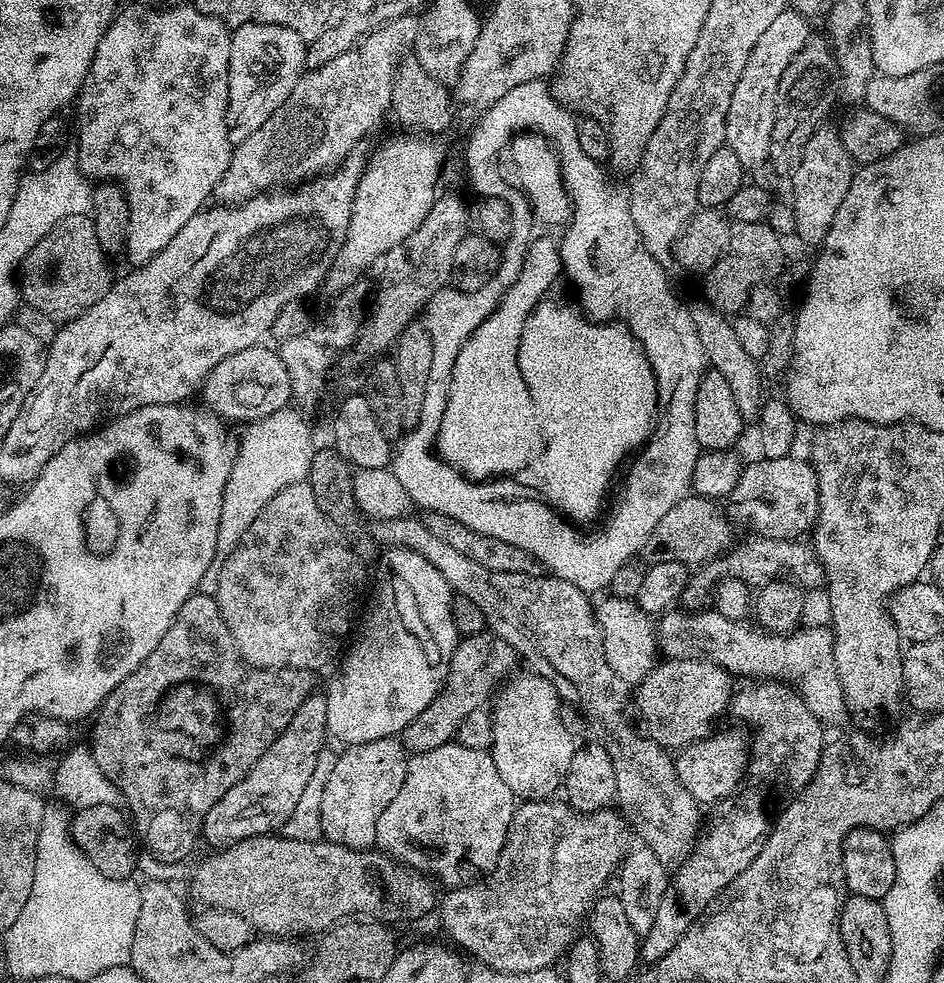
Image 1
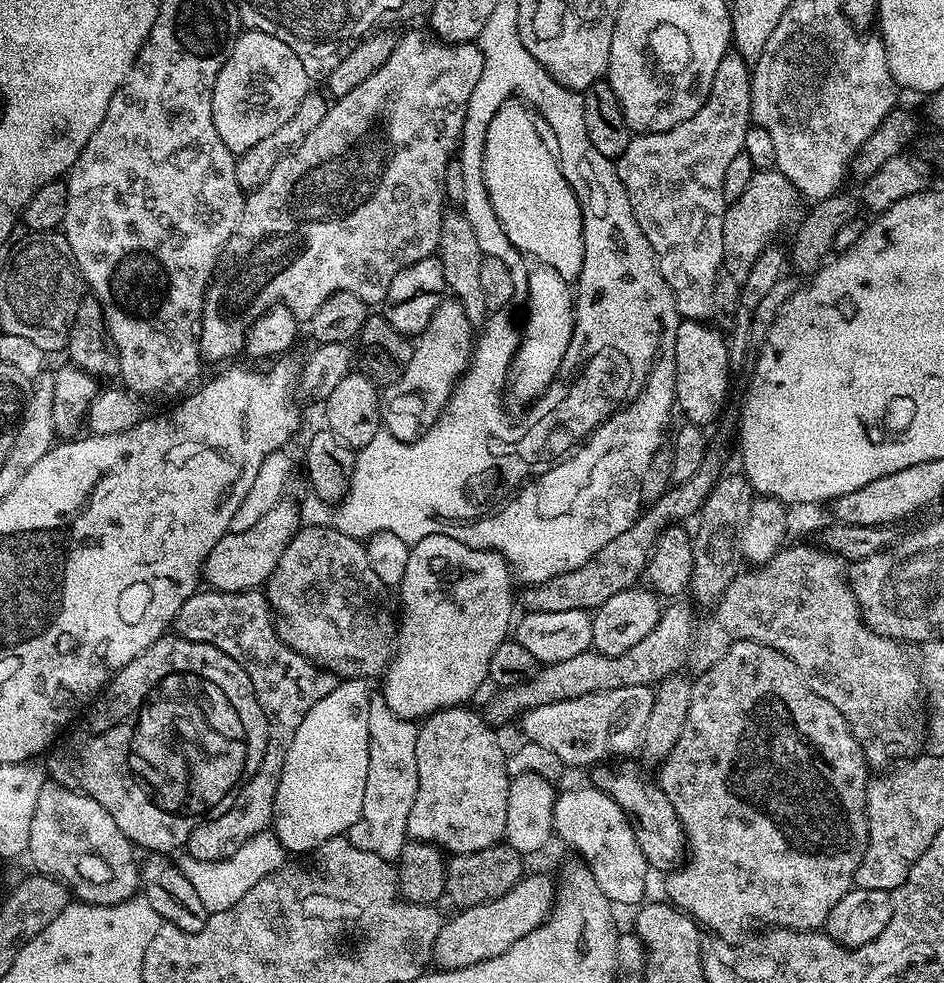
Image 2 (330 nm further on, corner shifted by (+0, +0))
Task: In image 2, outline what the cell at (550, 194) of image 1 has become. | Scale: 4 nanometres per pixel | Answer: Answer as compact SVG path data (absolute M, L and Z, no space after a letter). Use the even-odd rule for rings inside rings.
M506 102L494 114L486 130L482 161L486 190L494 206L494 214L498 214L498 222L517 250L525 257L533 256L536 262L557 271L562 279L575 282L580 279L584 261L584 219L580 213L580 202L562 174L557 153L550 147L549 141L547 144L540 137L536 120L538 124L537 113L524 102Z

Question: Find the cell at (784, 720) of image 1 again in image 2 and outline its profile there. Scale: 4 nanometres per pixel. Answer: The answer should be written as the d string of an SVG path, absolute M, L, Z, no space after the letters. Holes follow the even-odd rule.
M743 640L730 646L730 650L726 650L726 654L718 658L718 662L695 677L681 737L675 742L668 759L658 768L660 789L666 794L666 798L670 798L678 814L680 825L684 828L686 848L690 853L686 862L667 873L665 880L668 881L664 884L664 892L669 897L665 897L707 931L709 928L710 931L717 932L716 936L721 941L736 942L739 941L739 936L747 937L755 920L777 928L823 929L827 925L830 910L834 910L834 906L838 906L838 902L842 902L842 898L853 888L860 859L864 857L868 845L870 829L866 790L870 772L864 769L863 750L865 751L861 741L850 730L846 718L842 718L842 714L838 714L838 710L830 706L826 698L822 698L808 685L804 673L797 670L794 662L786 658L786 654L753 640Z

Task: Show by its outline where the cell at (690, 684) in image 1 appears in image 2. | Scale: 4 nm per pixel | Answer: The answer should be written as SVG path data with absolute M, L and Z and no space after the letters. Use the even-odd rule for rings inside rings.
M649 685L622 686L612 690L590 692L576 698L550 702L544 706L530 708L519 717L518 725L524 731L523 739L539 744L543 748L553 751L565 766L571 764L588 764L595 766L601 762L612 762L617 758L628 758L641 747L647 719L650 718L653 689Z

